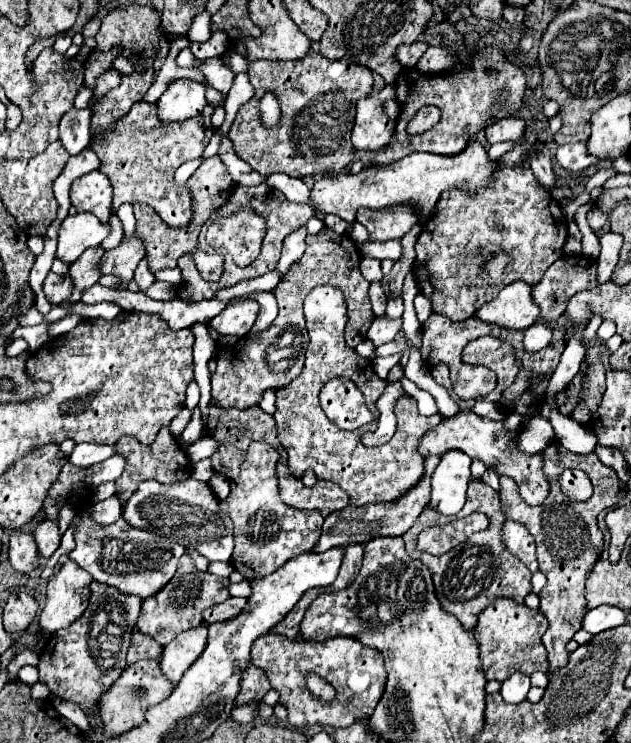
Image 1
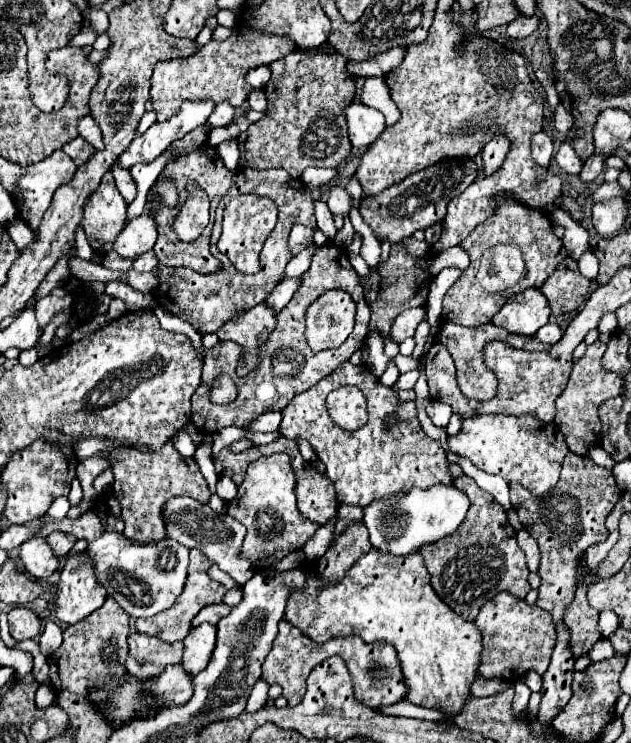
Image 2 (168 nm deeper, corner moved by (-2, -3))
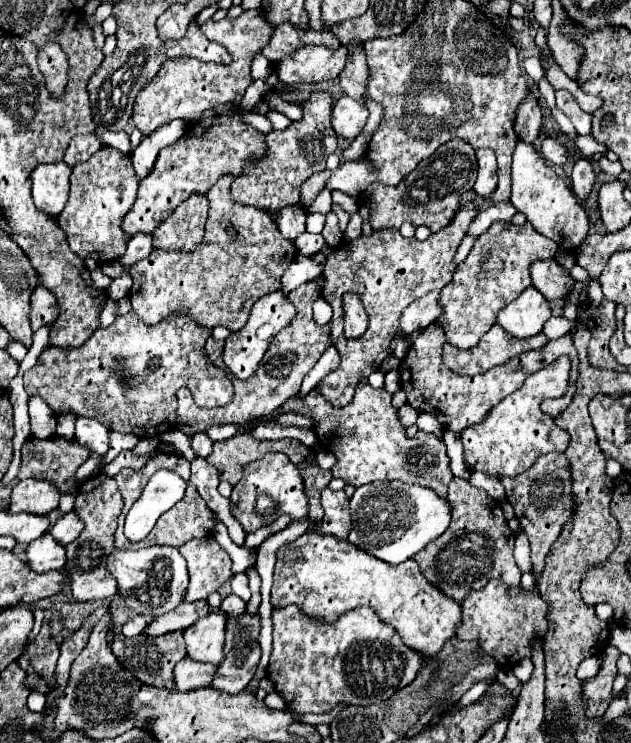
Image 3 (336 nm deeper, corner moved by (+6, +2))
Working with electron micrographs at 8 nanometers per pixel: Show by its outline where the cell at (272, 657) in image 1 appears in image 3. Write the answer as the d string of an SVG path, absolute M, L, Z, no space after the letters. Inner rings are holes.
M287 606L281 610L273 610L273 652L267 666L267 678L273 680L275 690L283 696L289 710L297 714L323 714L329 712L337 702L369 706L377 702L389 700L397 690L405 688L417 676L421 668L421 656L409 650L395 628L385 626L371 608L357 608L343 614L337 622L321 624L301 614L297 606Z

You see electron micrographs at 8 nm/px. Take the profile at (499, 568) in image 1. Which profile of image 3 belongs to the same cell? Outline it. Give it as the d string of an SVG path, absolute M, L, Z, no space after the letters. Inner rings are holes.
M457 476L449 484L447 498L453 504L449 528L437 540L425 546L425 550L413 556L429 584L453 598L457 604L461 604L471 590L481 590L493 578L503 580L507 586L517 586L521 582L521 570L513 560L515 534L507 526L501 504L487 496L485 490L473 488L469 482Z

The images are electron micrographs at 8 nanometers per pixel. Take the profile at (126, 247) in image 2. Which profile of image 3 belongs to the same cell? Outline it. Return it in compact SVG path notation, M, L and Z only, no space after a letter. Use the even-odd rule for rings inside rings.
M239 116L207 118L205 122L191 126L187 130L187 136L189 138L183 136L177 144L163 148L151 174L139 182L137 200L129 214L123 218L121 228L125 234L151 234L161 224L161 220L165 220L191 192L207 192L223 174L239 176L243 172L243 162L249 156L261 156L265 152L261 134L255 128L243 124Z

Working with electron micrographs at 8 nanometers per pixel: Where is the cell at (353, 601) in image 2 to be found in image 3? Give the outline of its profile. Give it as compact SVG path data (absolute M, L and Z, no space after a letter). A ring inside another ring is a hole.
M317 530L305 532L277 552L271 604L273 608L295 604L317 622L335 622L341 614L357 606L371 606L381 622L397 630L405 646L423 656L423 662L435 658L461 624L461 606L431 586L413 558L389 566L349 542L321 536Z

